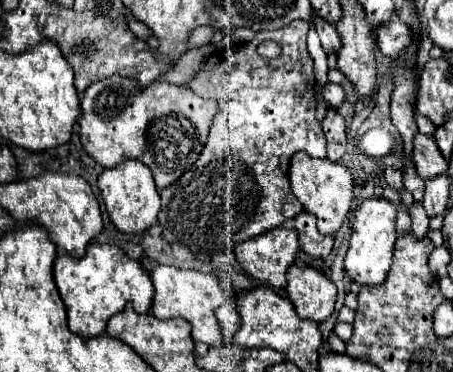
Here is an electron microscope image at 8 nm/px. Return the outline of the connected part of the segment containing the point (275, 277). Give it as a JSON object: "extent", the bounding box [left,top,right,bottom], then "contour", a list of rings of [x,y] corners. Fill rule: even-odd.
{"extent":[236,226,300,288],"contour":[[[278,226],[274,230],[268,230],[266,234],[260,234],[258,238],[250,238],[250,240],[242,242],[236,248],[236,260],[246,270],[246,274],[250,274],[252,278],[266,282],[272,288],[284,288],[286,286],[286,270],[294,264],[298,250],[300,250],[300,244],[298,244],[296,230]]]}

